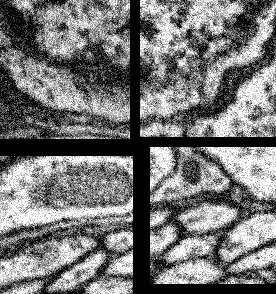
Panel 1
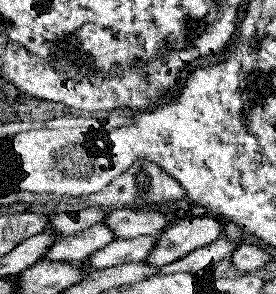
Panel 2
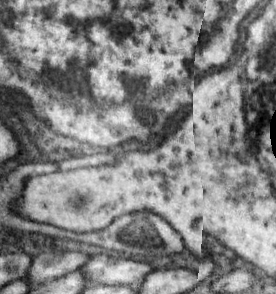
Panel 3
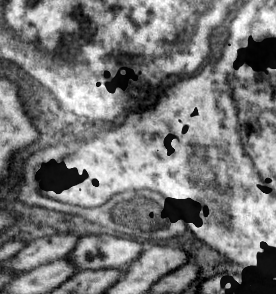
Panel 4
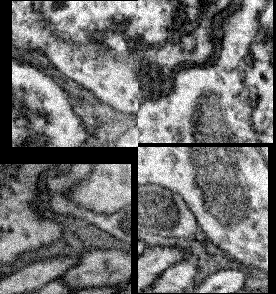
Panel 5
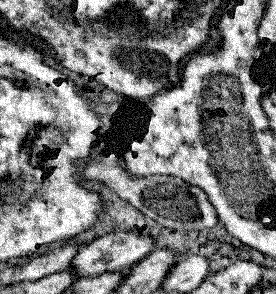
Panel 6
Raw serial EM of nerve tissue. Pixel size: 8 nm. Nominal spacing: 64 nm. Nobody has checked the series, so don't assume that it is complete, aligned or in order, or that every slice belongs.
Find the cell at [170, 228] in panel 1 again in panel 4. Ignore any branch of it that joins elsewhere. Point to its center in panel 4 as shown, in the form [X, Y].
[40, 282]

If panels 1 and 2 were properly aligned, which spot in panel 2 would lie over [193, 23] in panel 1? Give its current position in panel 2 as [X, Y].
[157, 21]

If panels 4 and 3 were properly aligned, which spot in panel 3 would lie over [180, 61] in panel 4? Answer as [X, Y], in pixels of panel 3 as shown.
[187, 87]

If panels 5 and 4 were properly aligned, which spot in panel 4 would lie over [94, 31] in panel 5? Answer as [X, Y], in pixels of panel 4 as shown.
[65, 33]

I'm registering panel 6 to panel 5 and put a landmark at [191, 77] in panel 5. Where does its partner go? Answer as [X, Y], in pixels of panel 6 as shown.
[202, 69]

